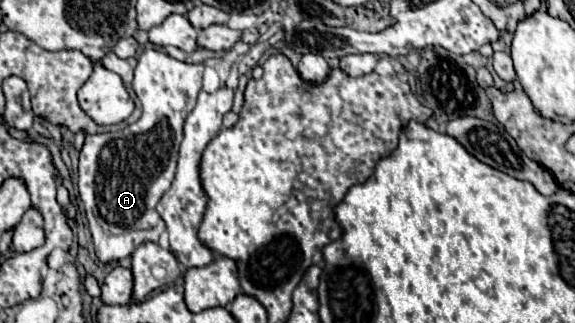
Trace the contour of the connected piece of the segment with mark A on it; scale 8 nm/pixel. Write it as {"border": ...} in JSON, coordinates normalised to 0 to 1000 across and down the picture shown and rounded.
{"border":[[[252,146],[231,245],[231,282],[249,319],[249,356],[214,406],[151,418],[137,486],[137,610],[148,628],[155,715],[176,814],[217,802],[245,752],[273,746],[277,721],[283,721],[287,690],[270,635],[304,548],[318,375],[343,319],[353,220],[357,201],[329,201]]]}

